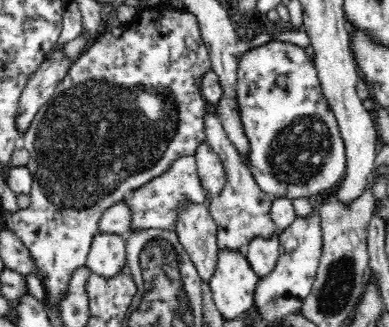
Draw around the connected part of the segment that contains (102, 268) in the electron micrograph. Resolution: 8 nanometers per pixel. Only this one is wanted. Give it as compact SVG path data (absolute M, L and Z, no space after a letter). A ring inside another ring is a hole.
M98 231L92 238L85 261L91 272L113 276L126 263L124 236L112 232Z

